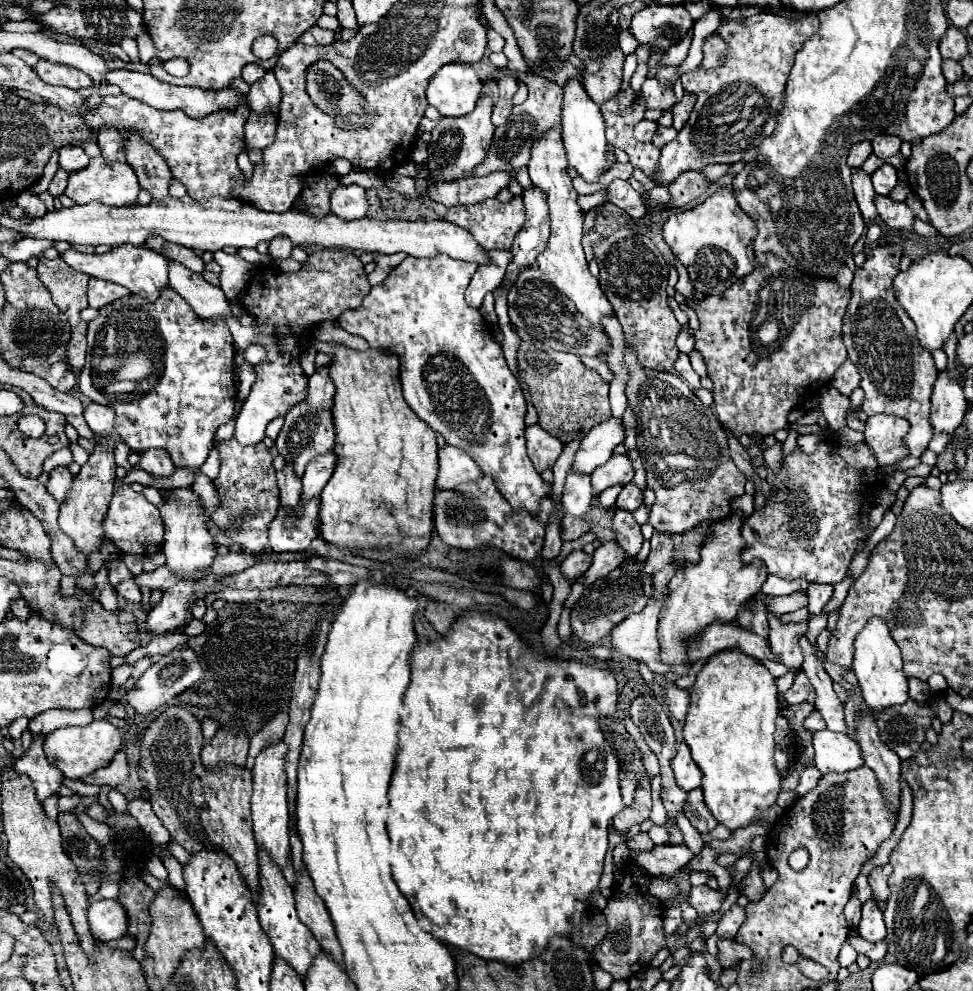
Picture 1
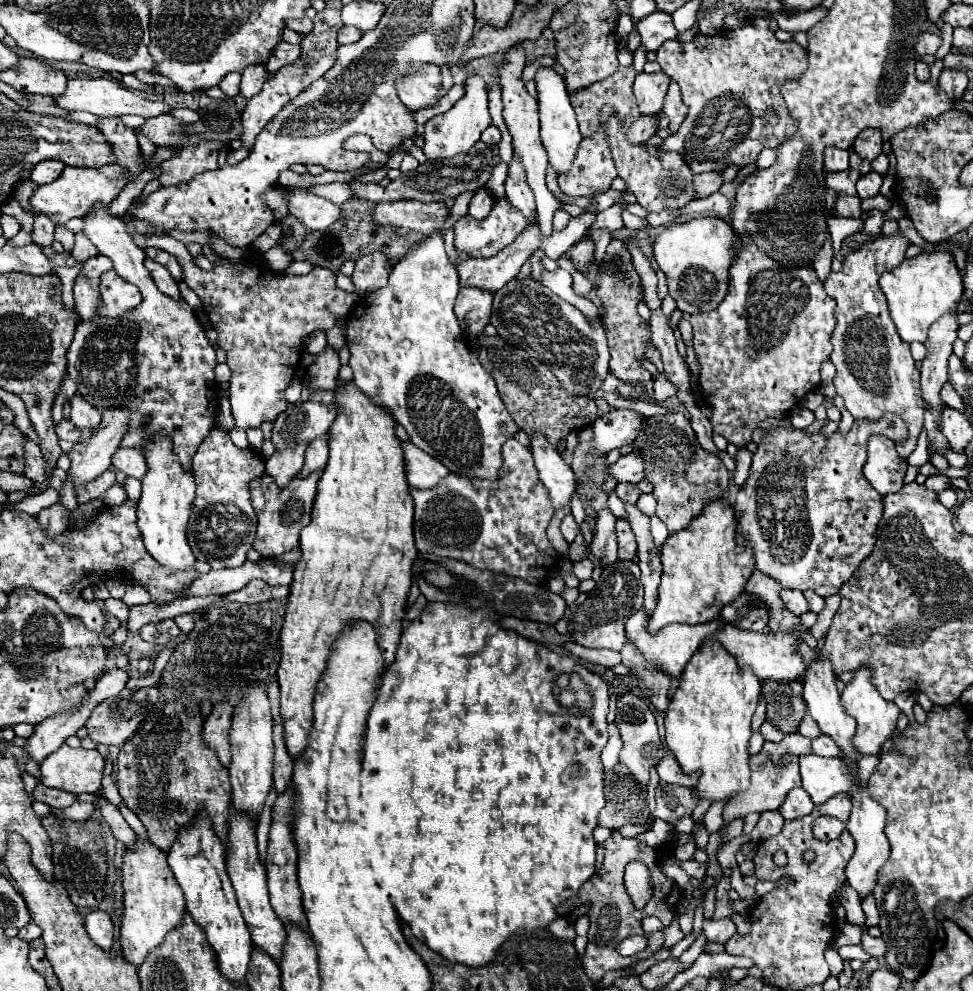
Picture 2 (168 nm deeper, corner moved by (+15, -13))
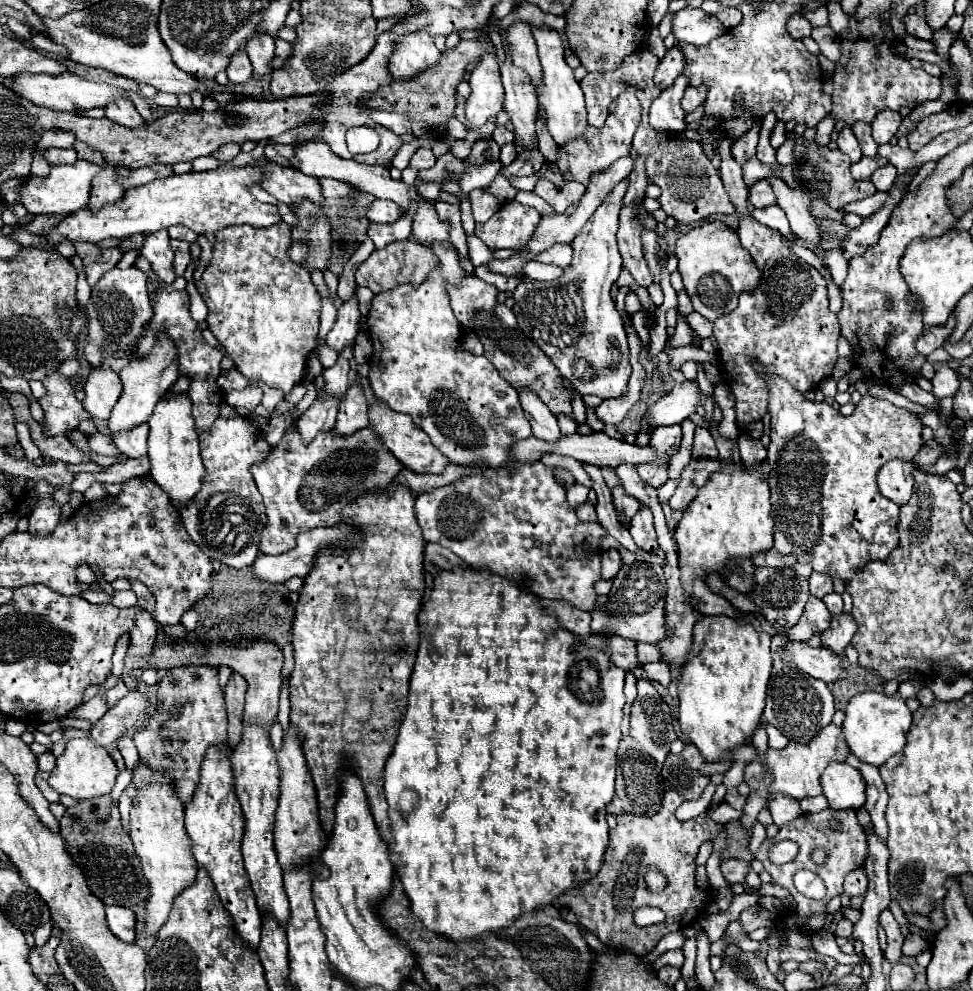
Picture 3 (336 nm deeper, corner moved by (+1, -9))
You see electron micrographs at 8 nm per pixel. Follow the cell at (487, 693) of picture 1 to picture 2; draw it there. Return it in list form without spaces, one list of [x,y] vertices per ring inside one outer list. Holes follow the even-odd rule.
[[[428,603],[426,611],[414,619],[404,631],[396,651],[394,663],[382,677],[376,705],[370,711],[364,761],[362,761],[362,787],[364,787],[364,821],[368,823],[368,861],[374,869],[376,883],[390,895],[402,921],[408,923],[412,933],[420,933],[424,943],[452,963],[468,967],[484,967],[496,959],[500,945],[518,929],[544,929],[556,917],[556,907],[572,899],[578,889],[594,873],[592,831],[598,825],[598,815],[606,805],[604,774],[600,753],[608,741],[608,685],[606,681],[578,665],[570,657],[562,657],[544,645],[506,631],[496,623],[498,615],[492,607],[470,609],[468,605]]]

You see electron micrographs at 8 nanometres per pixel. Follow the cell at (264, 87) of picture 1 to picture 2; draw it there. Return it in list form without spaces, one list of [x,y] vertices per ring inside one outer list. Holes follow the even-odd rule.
[[[252,65],[246,67],[242,71],[242,87],[240,87],[240,95],[248,101],[252,99],[256,93],[260,93],[262,85],[266,81],[266,67],[264,65]]]

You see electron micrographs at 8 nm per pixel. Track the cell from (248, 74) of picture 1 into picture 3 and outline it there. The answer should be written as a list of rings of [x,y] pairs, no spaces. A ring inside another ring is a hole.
[[[242,49],[242,53],[236,53],[230,59],[226,73],[228,73],[228,79],[232,83],[246,83],[252,77],[252,65],[250,65],[250,59],[248,59],[244,49]]]

